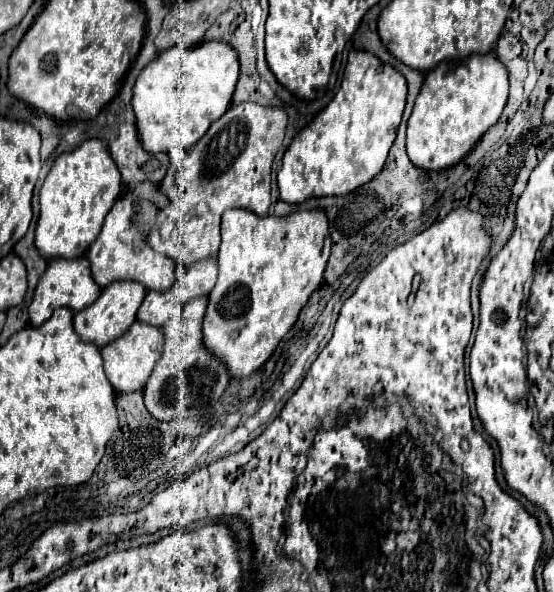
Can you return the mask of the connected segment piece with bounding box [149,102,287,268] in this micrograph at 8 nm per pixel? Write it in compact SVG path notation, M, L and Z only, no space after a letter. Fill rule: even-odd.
M255 102L231 106L219 120L215 120L205 136L187 152L177 170L175 184L167 190L169 204L159 212L155 228L149 234L153 248L157 252L169 254L177 264L187 268L199 260L217 256L221 244L221 214L227 208L247 208L257 216L267 216L271 206L271 164L283 144L285 128L285 110L259 106ZM165 216L175 218L173 228L169 220L167 238ZM177 232L181 236L173 238Z

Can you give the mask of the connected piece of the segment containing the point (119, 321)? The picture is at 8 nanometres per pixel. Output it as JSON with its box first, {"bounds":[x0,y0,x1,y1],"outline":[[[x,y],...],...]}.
{"bounds":[73,282,147,348],"outline":[[[113,282],[107,288],[103,288],[103,294],[97,302],[93,302],[89,308],[75,312],[73,316],[73,328],[81,336],[83,342],[91,342],[97,348],[107,346],[115,338],[119,338],[123,332],[129,330],[129,326],[135,322],[135,314],[147,294],[147,288],[137,282]]]}

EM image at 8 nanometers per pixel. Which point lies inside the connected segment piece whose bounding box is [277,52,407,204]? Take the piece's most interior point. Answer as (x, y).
(346, 145)

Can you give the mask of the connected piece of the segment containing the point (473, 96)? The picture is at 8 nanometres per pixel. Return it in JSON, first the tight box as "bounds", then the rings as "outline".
{"bounds":[407,54,509,170],"outline":[[[477,54],[477,58],[467,58],[465,62],[443,62],[433,72],[427,72],[421,94],[417,96],[413,114],[407,122],[407,156],[413,166],[423,170],[445,170],[459,164],[481,136],[497,124],[509,92],[507,70],[497,62],[495,54]]]}

